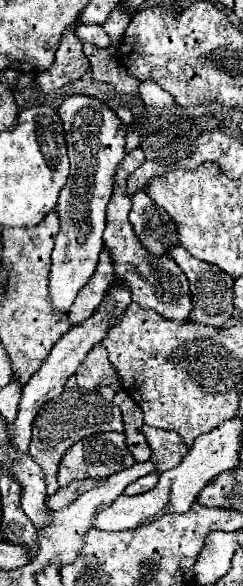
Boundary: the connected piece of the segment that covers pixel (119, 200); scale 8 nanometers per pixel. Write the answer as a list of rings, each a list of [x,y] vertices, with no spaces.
[[[135,149],[125,155],[123,163],[119,165],[115,173],[115,187],[113,187],[113,197],[107,205],[107,229],[103,233],[105,249],[109,251],[113,259],[113,269],[115,269],[115,279],[111,283],[111,289],[117,287],[117,283],[129,283],[129,293],[133,295],[133,303],[145,309],[153,309],[159,315],[163,315],[169,321],[175,323],[187,323],[189,321],[189,311],[191,311],[191,291],[189,291],[189,281],[181,267],[169,257],[161,255],[161,259],[153,259],[145,247],[141,247],[141,241],[137,239],[133,225],[129,223],[129,211],[131,211],[131,197],[125,191],[127,177],[141,167],[145,161],[143,151]]]

